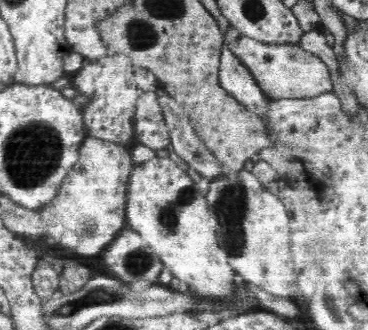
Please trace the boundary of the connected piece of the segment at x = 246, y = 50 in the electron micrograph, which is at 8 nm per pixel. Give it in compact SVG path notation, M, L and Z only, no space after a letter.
M237 28L225 32L225 47L252 73L256 83L272 100L308 99L332 91L328 66L311 52L300 46L273 46L244 36Z

